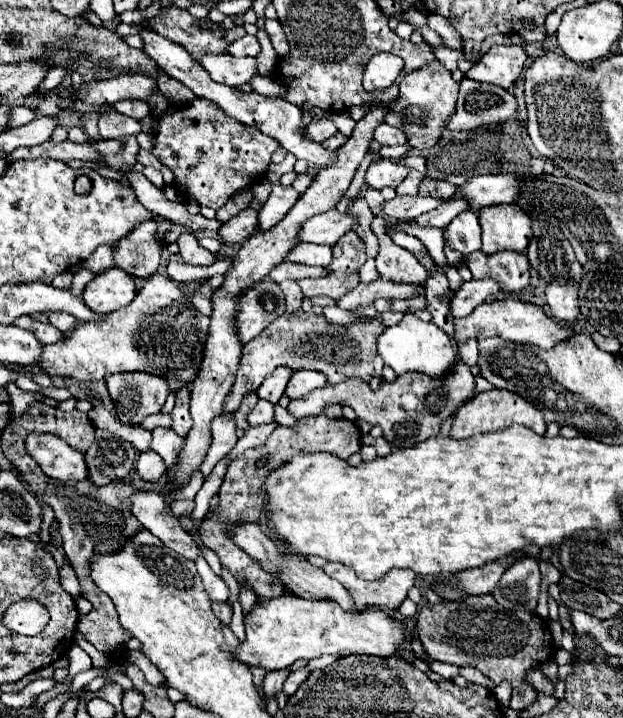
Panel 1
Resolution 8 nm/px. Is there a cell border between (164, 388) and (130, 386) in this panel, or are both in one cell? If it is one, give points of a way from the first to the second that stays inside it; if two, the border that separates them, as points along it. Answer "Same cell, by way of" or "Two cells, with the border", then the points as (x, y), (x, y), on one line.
Same cell, by way of (147, 384)

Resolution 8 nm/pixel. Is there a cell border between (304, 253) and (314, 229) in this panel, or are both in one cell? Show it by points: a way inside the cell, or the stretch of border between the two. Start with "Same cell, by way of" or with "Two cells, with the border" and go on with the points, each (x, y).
Two cells, with the border (299, 242), (329, 245), (330, 247), (332, 247)

